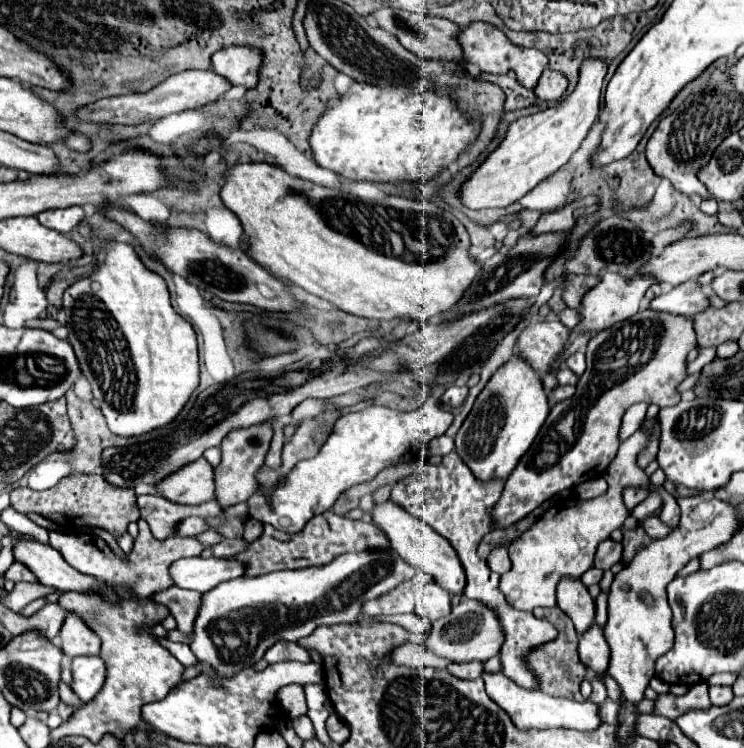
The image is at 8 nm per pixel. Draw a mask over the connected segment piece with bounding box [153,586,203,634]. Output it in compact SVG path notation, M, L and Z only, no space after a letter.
M167 588L153 596L155 602L167 606L177 620L177 630L191 634L191 624L195 622L195 612L199 612L199 600L203 596L199 592L181 590L181 588Z

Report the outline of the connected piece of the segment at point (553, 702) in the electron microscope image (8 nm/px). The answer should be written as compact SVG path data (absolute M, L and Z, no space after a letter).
M483 672L485 692L487 696L499 704L513 720L517 728L575 728L575 730L593 730L601 724L601 718L597 714L599 706L593 702L575 702L569 698L555 698L549 694L543 694L541 690L531 688L519 688L511 678L503 676L503 672Z

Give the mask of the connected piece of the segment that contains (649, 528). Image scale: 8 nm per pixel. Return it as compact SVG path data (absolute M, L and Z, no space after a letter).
M647 518L647 520L643 522L643 528L645 528L645 532L647 532L651 538L665 538L665 536L669 536L671 530L673 530L673 528L669 528L667 524L663 524L659 518Z

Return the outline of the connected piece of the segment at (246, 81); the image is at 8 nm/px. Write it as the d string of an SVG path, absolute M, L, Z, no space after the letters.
M227 46L213 54L213 72L225 76L233 86L255 88L259 80L259 68L263 52L253 46Z

